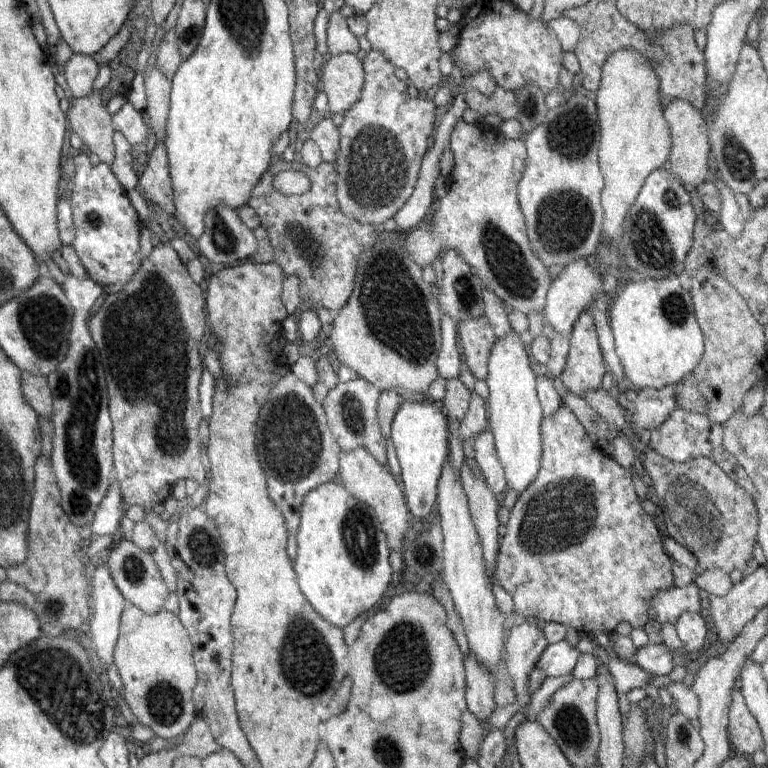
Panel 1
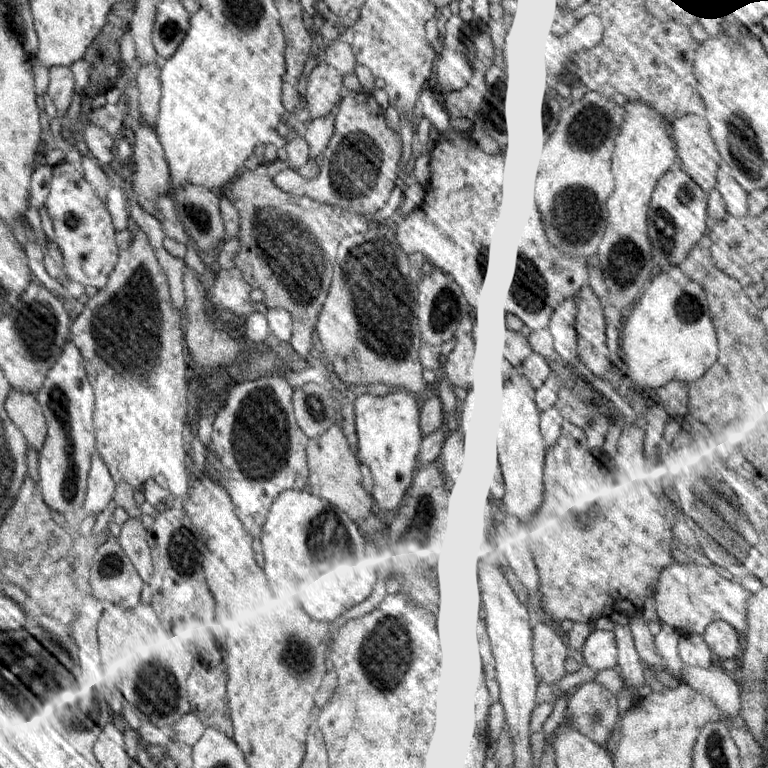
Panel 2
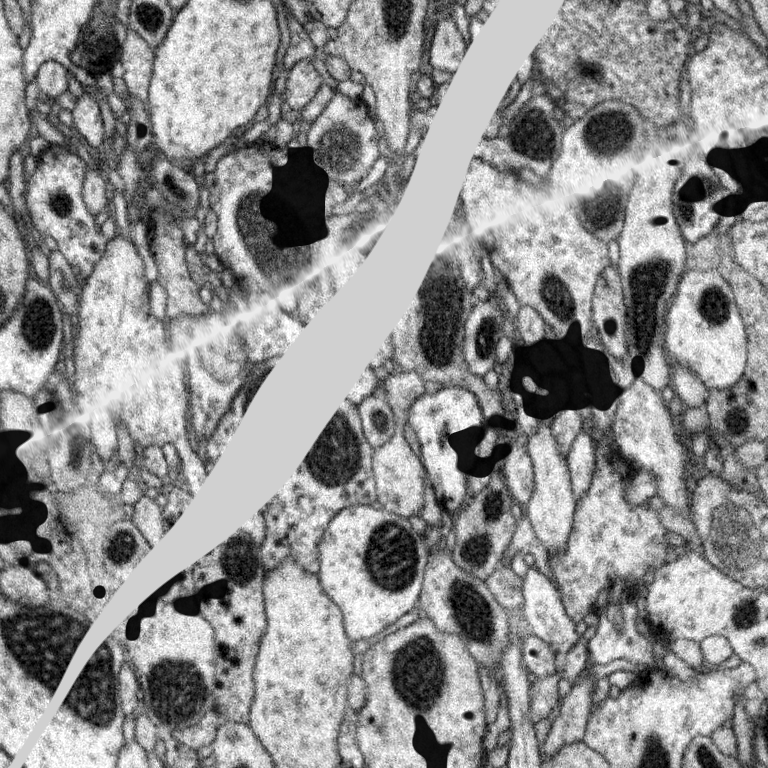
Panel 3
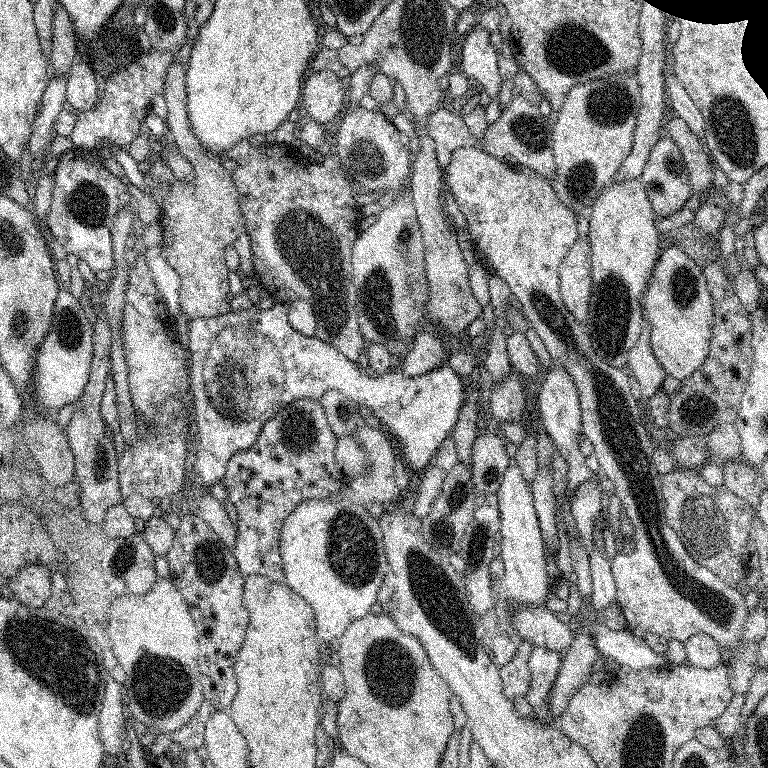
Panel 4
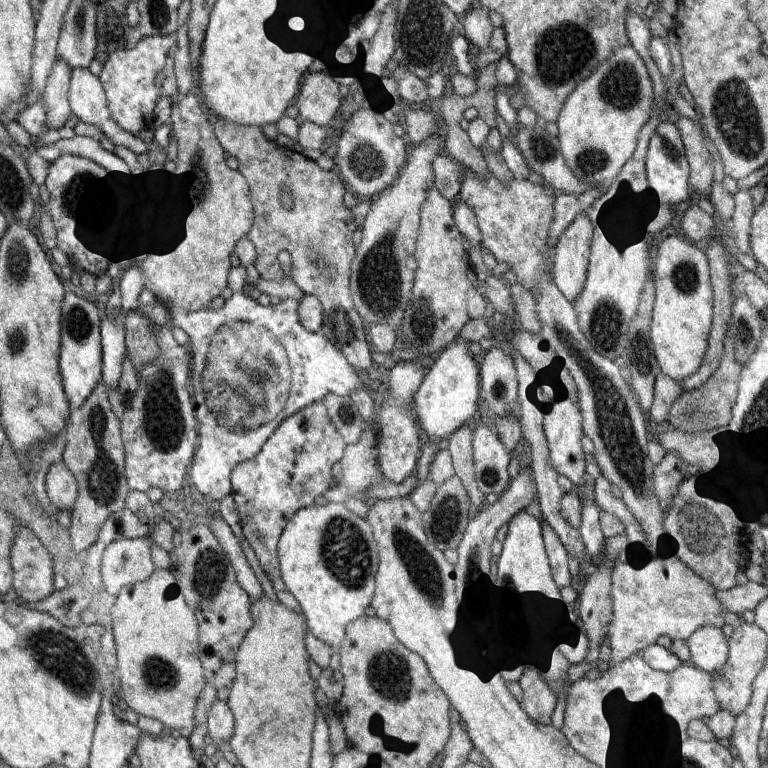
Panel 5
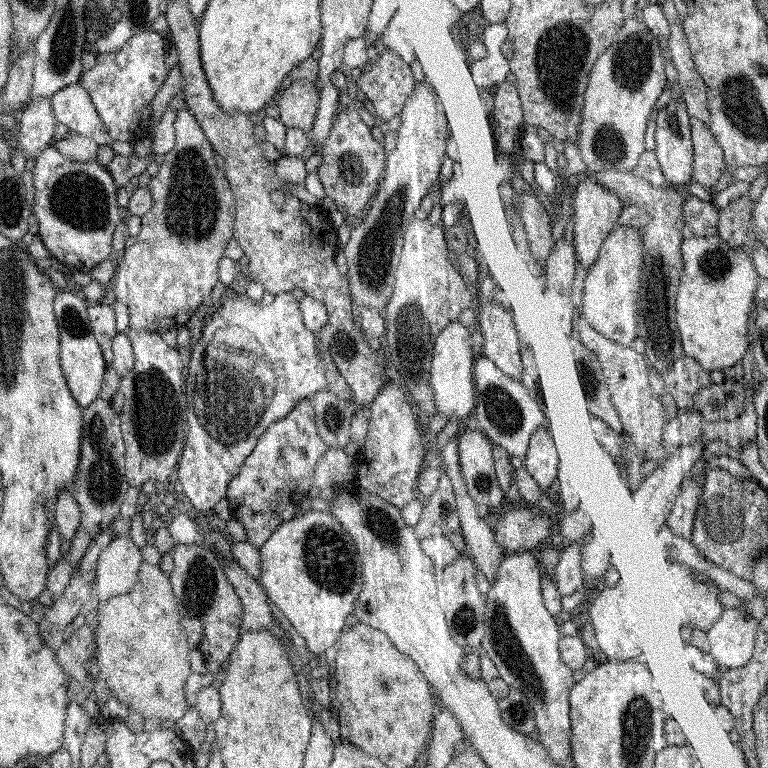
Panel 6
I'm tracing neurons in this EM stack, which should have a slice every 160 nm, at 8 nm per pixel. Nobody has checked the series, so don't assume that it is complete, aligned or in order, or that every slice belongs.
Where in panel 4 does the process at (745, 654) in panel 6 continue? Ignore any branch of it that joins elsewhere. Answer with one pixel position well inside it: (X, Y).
(703, 652)

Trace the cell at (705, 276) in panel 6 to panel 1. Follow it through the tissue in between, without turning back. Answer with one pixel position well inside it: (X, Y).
(654, 326)

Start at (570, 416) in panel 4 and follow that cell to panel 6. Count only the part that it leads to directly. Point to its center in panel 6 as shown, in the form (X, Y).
(543, 461)

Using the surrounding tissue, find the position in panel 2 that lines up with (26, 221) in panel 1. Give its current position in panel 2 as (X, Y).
(6, 224)

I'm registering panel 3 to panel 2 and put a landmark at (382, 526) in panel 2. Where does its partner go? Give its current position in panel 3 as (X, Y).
(445, 534)

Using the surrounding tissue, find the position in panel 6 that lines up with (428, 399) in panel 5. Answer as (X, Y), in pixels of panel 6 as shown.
(418, 403)

